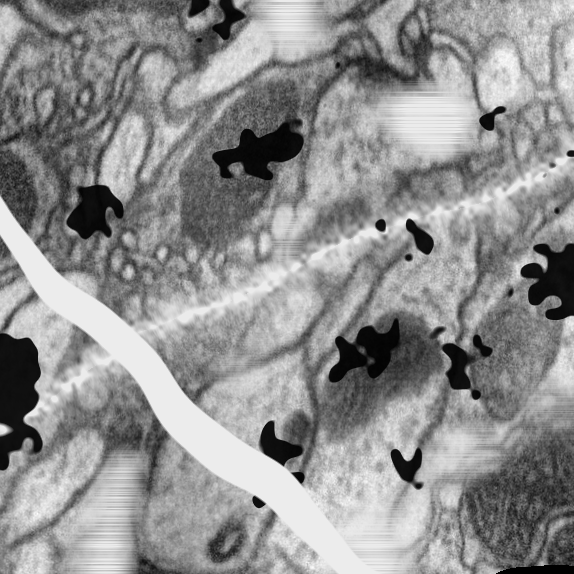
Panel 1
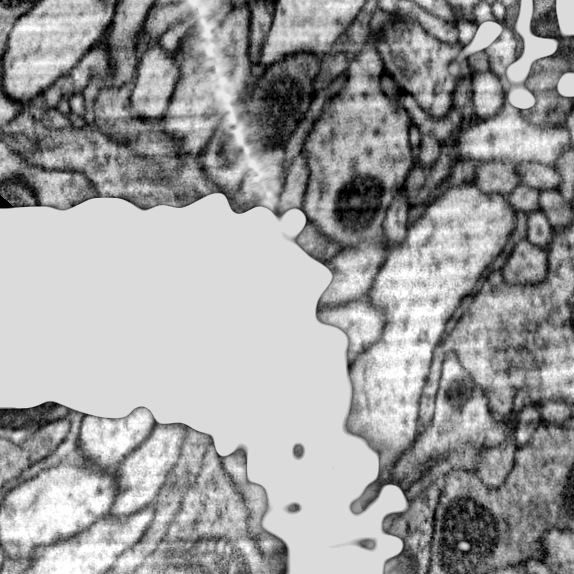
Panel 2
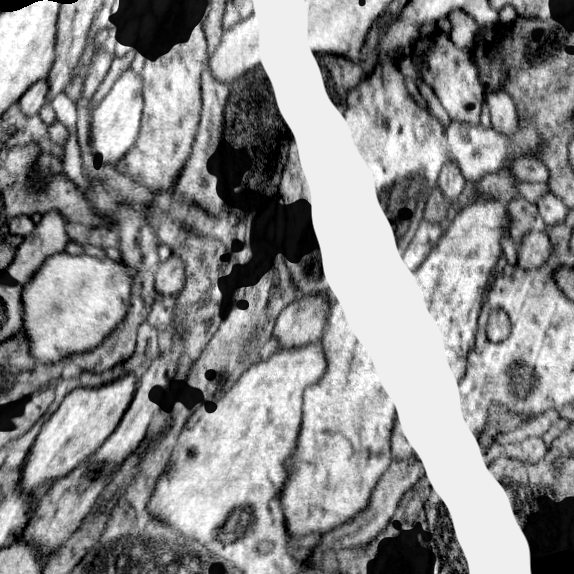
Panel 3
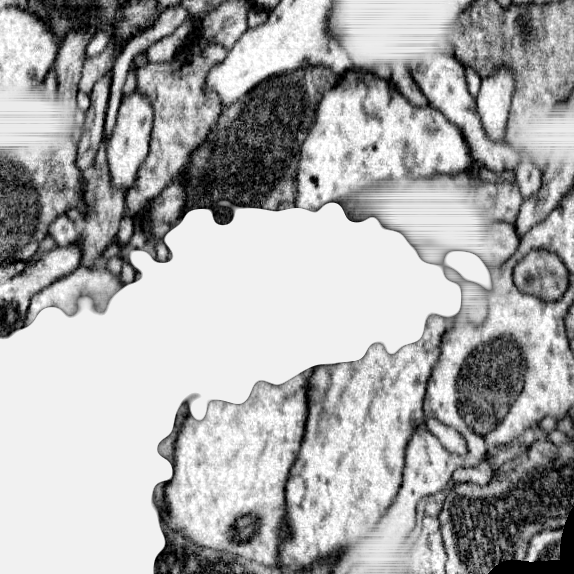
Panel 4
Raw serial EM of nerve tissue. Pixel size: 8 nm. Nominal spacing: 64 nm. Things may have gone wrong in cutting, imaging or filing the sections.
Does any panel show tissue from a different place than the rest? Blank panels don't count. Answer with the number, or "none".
none

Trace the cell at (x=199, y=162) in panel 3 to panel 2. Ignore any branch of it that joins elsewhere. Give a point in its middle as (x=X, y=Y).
(x=227, y=157)

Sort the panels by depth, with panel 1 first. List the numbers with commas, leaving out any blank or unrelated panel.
1, 4, 3, 2

